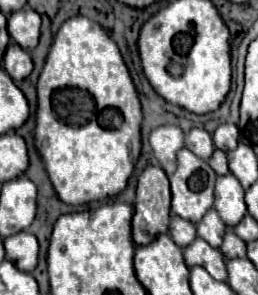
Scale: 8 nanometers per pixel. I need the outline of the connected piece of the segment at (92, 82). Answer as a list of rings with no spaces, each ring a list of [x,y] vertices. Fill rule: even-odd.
[[[86,16],[66,20],[38,78],[34,134],[58,198],[76,206],[122,192],[140,158],[140,124],[142,104],[116,42]]]

